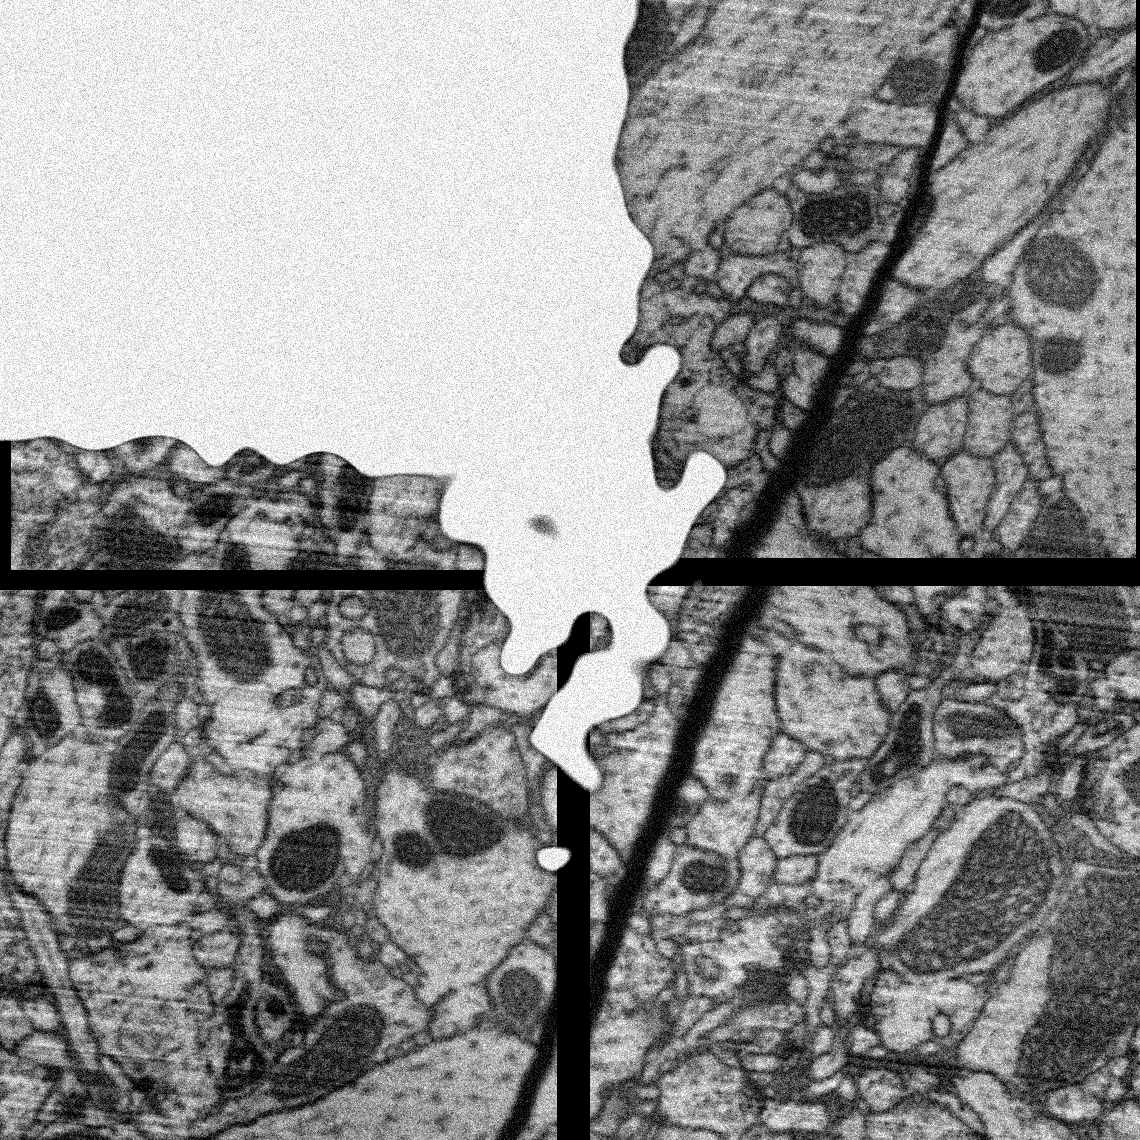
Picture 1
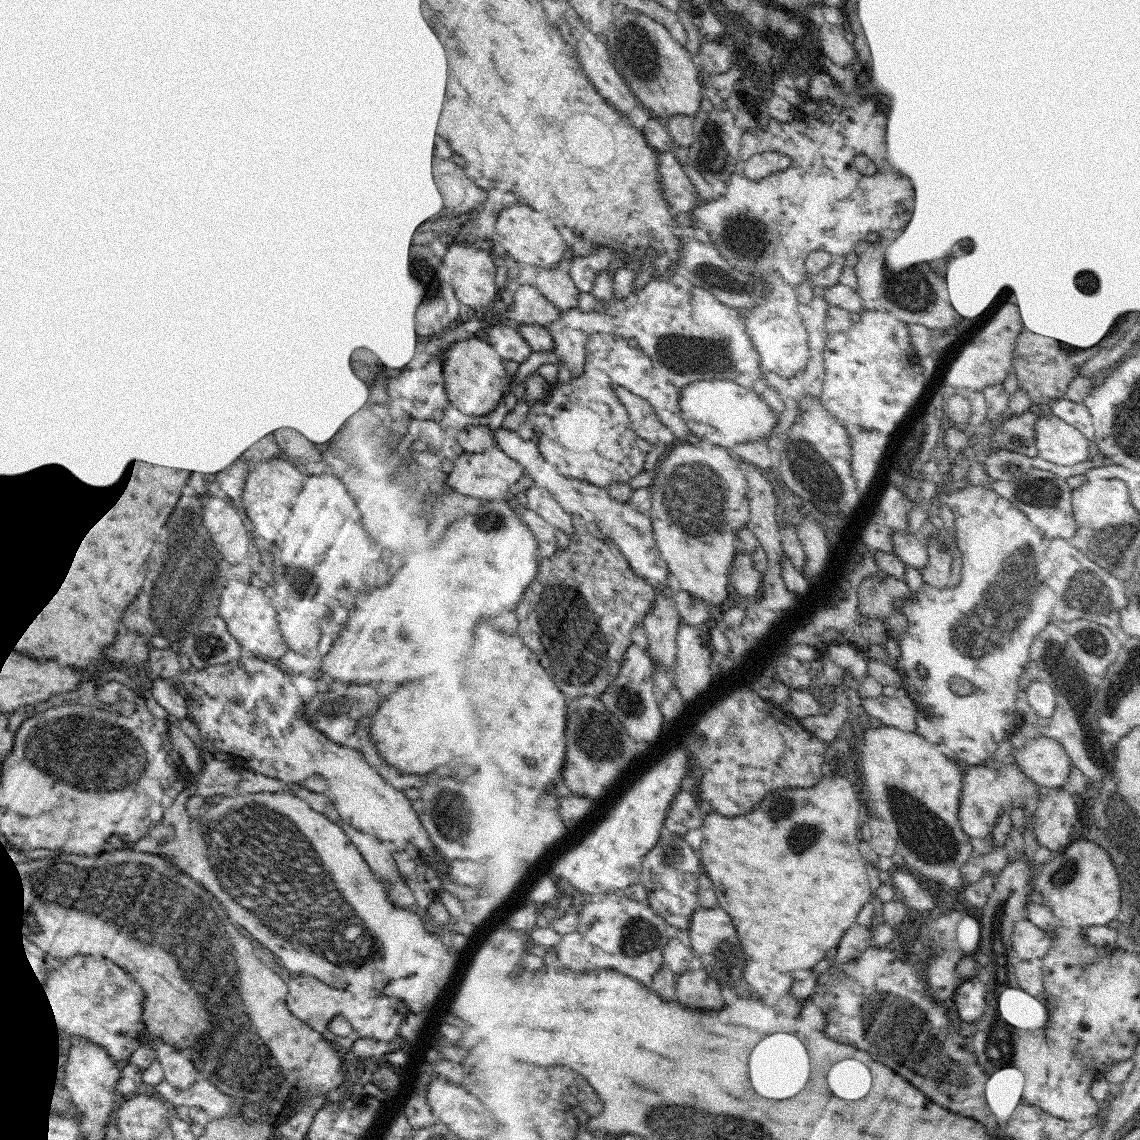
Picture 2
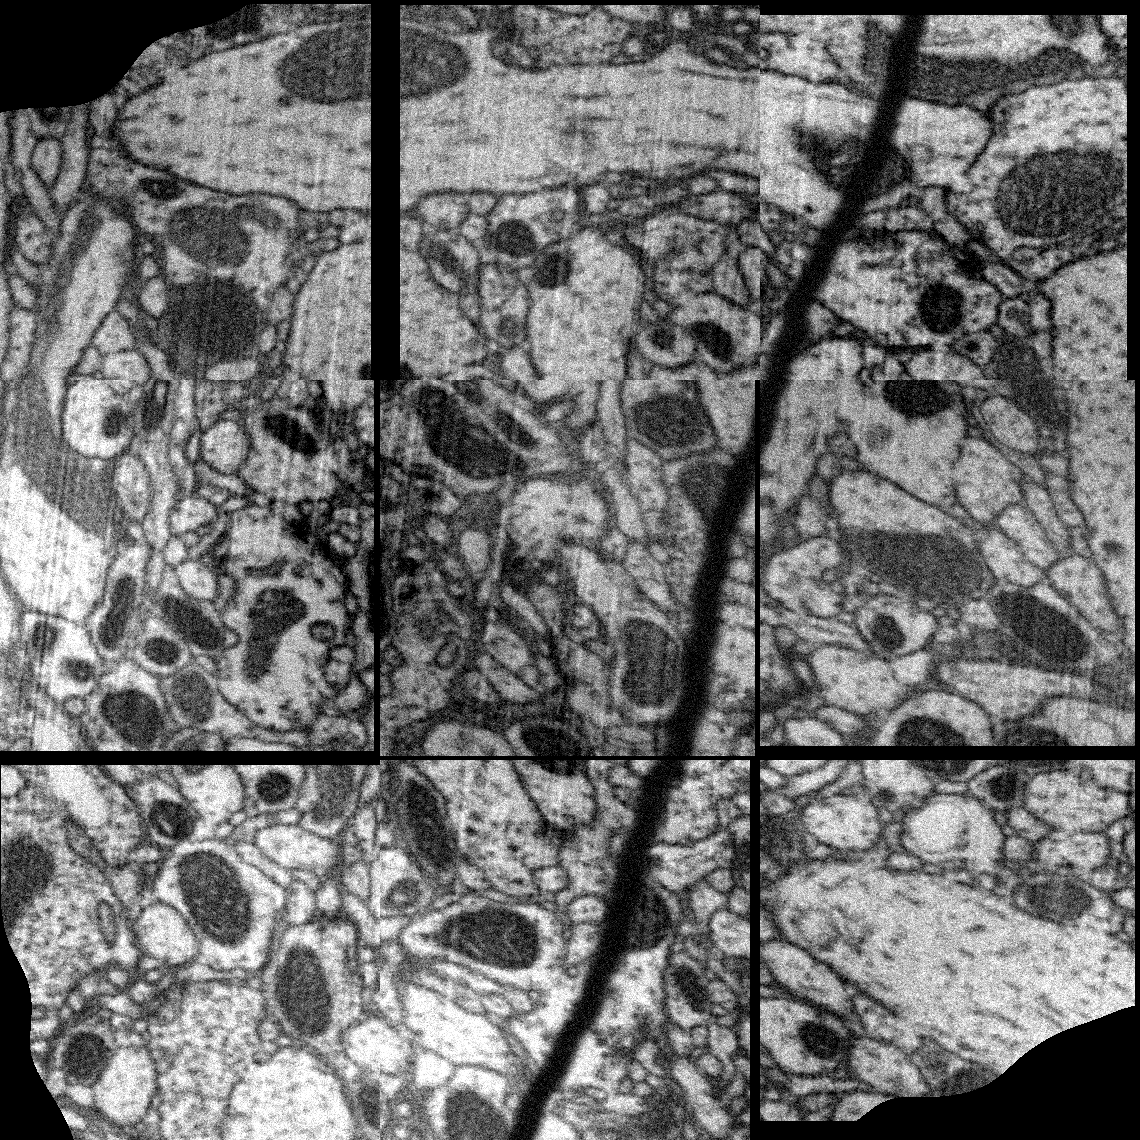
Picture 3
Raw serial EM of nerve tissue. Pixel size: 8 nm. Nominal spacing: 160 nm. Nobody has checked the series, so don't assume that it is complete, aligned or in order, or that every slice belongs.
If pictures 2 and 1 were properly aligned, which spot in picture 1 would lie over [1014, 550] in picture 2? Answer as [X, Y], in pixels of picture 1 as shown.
[250, 558]

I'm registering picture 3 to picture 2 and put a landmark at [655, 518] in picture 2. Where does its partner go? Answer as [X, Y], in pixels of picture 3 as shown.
[680, 634]

